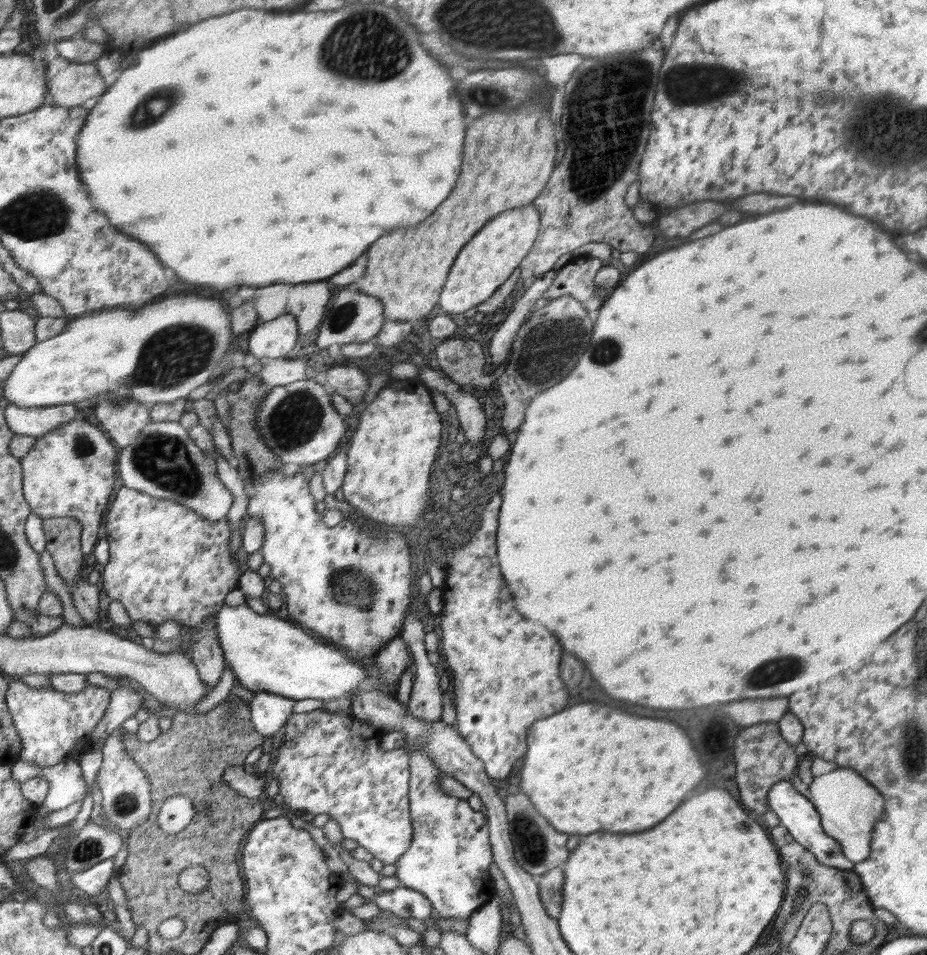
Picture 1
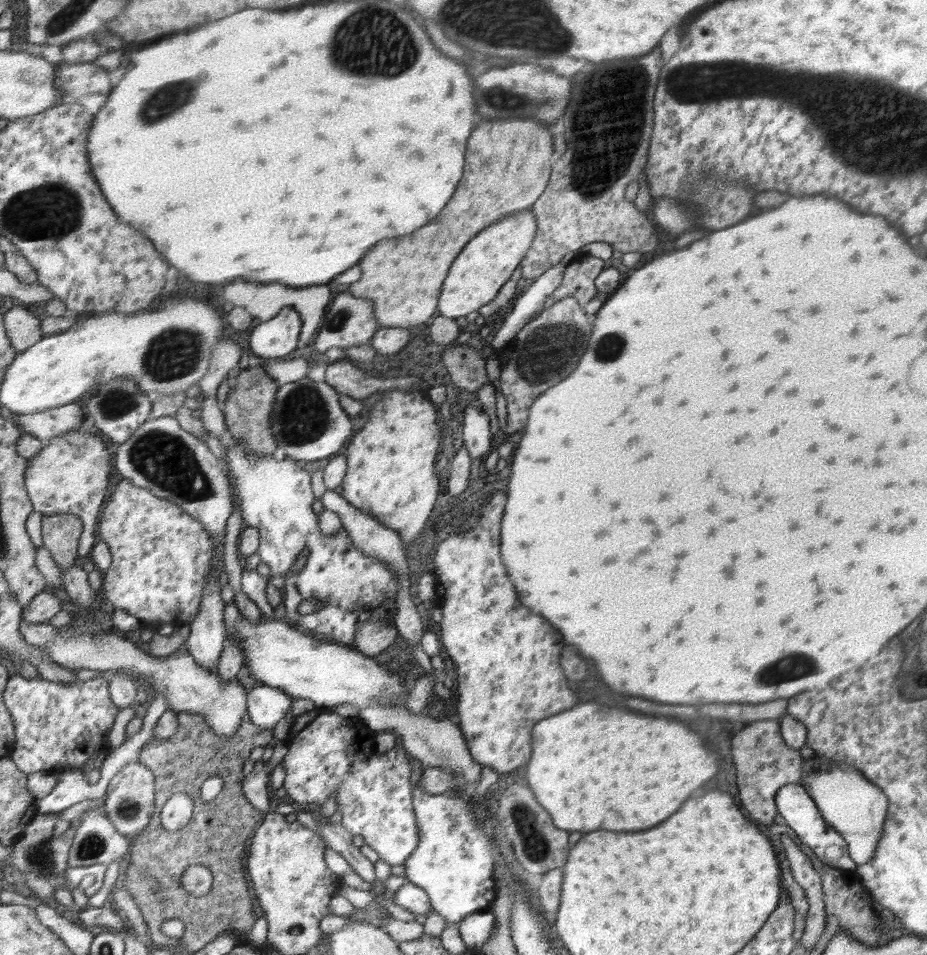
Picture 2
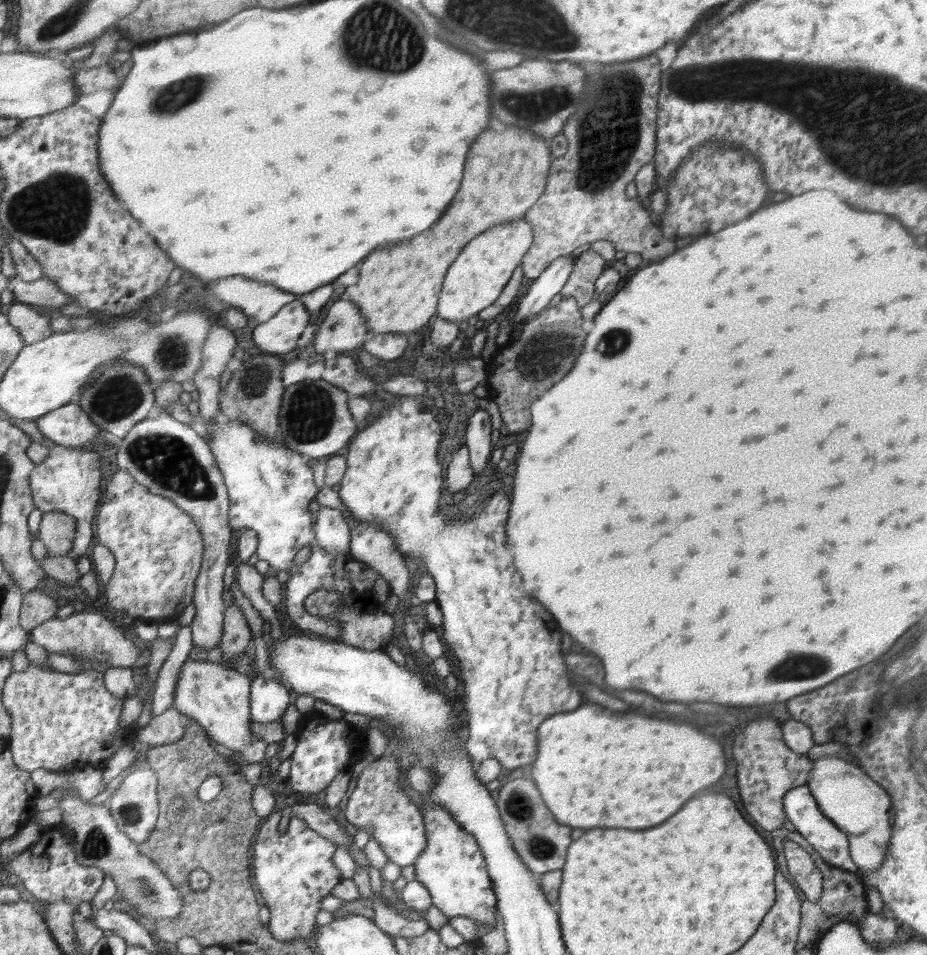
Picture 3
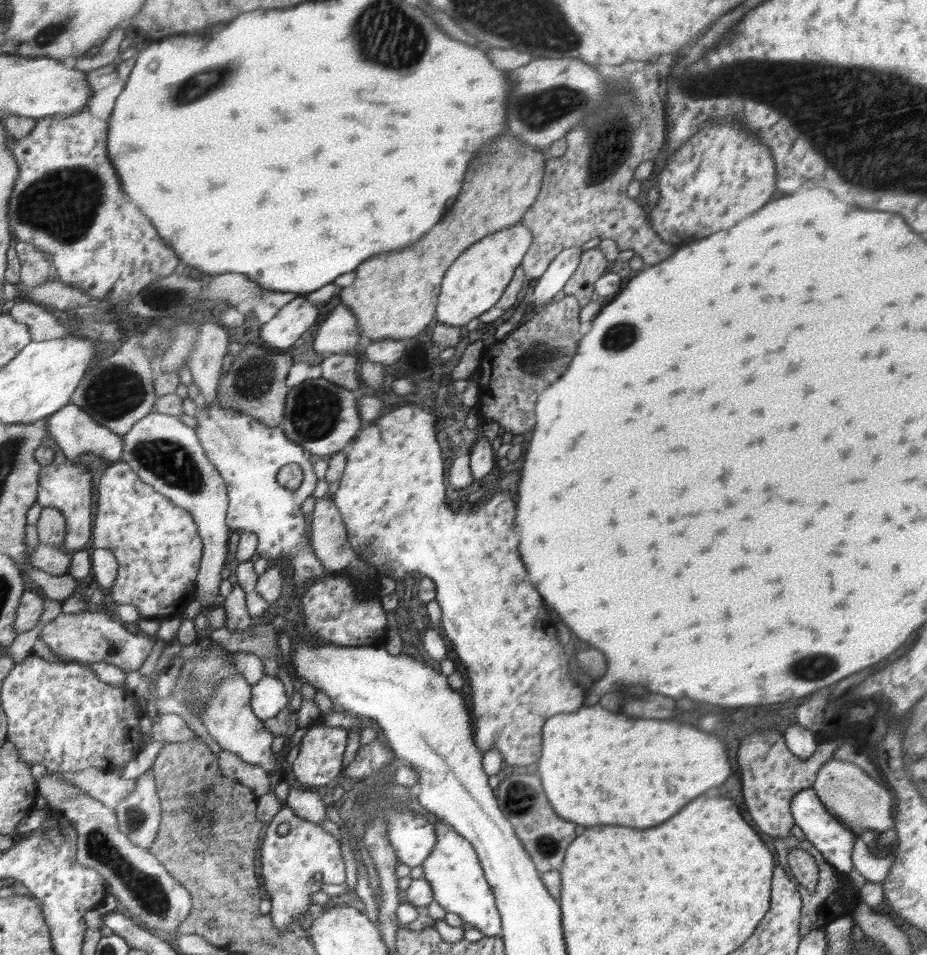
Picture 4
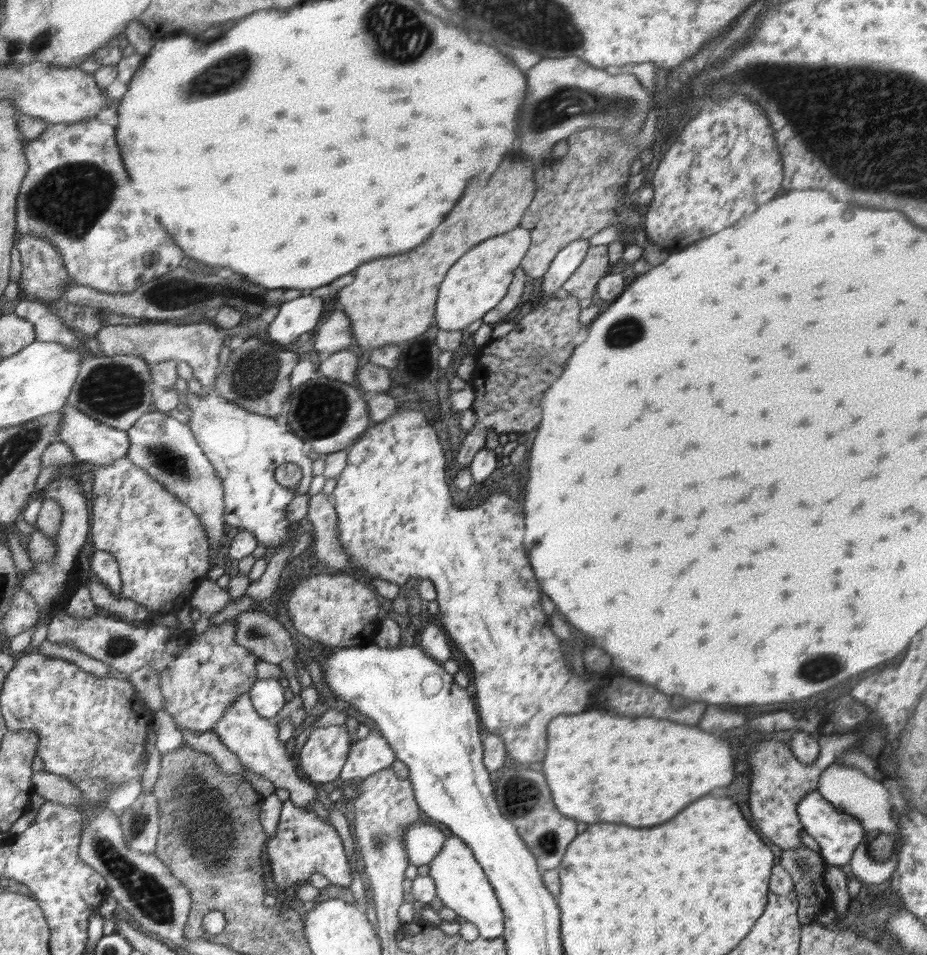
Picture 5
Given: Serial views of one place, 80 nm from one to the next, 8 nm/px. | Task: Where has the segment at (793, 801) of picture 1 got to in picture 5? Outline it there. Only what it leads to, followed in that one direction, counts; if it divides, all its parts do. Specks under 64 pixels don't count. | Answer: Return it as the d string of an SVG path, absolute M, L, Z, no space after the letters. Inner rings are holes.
M817 790L806 793L806 796L800 800L796 807L796 814L802 823L803 830L806 830L820 846L821 855L826 865L839 867L848 864L852 853L865 837L865 830L859 820L856 820L851 814L840 812L834 808L827 800L824 800Z

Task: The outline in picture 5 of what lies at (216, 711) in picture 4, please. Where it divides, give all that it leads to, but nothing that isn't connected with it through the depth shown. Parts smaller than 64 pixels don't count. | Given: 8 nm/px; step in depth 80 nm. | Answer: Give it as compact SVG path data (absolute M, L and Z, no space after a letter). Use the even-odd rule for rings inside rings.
M240 694L231 705L228 705L224 718L216 726L212 726L211 732L216 733L220 742L230 752L236 754L240 764L247 771L255 772L262 778L270 780L276 790L287 790L290 793L289 801L300 808L310 810L311 805L317 799L315 785L310 786L296 774L296 766L288 758L284 744L282 741L278 742L278 728L272 726L270 720L258 714L249 694Z

